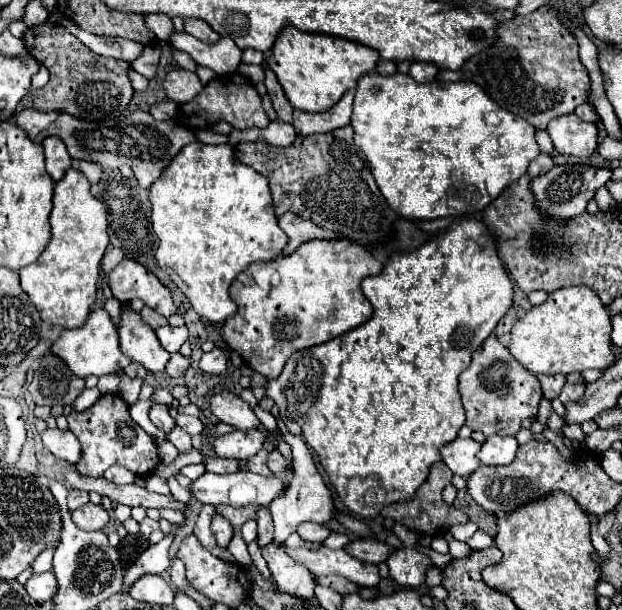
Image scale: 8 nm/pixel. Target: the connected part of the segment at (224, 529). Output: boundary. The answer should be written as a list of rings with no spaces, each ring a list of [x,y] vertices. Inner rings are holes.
[[[215,515],[215,517],[213,517],[213,523],[211,523],[211,531],[213,531],[215,539],[217,539],[217,545],[225,549],[225,547],[229,545],[231,537],[233,537],[233,527],[231,527],[231,523],[229,523],[225,517]]]

